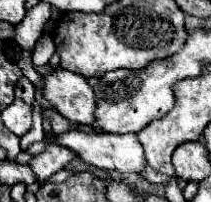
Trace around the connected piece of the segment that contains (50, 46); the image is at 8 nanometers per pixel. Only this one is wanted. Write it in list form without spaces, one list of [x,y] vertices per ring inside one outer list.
[[[44,34],[36,43],[32,52],[32,62],[34,66],[45,65],[56,51],[53,37],[50,34]]]

